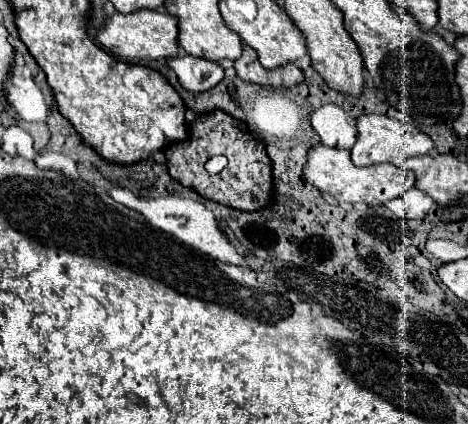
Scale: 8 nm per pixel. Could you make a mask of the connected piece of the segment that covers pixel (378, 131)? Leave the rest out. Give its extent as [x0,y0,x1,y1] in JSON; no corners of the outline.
[351,114,433,166]

